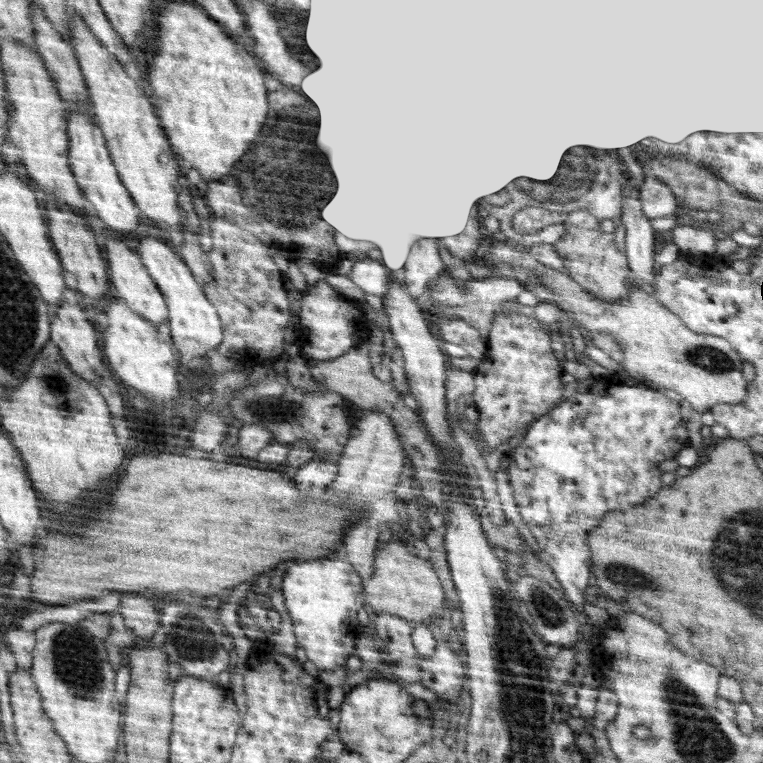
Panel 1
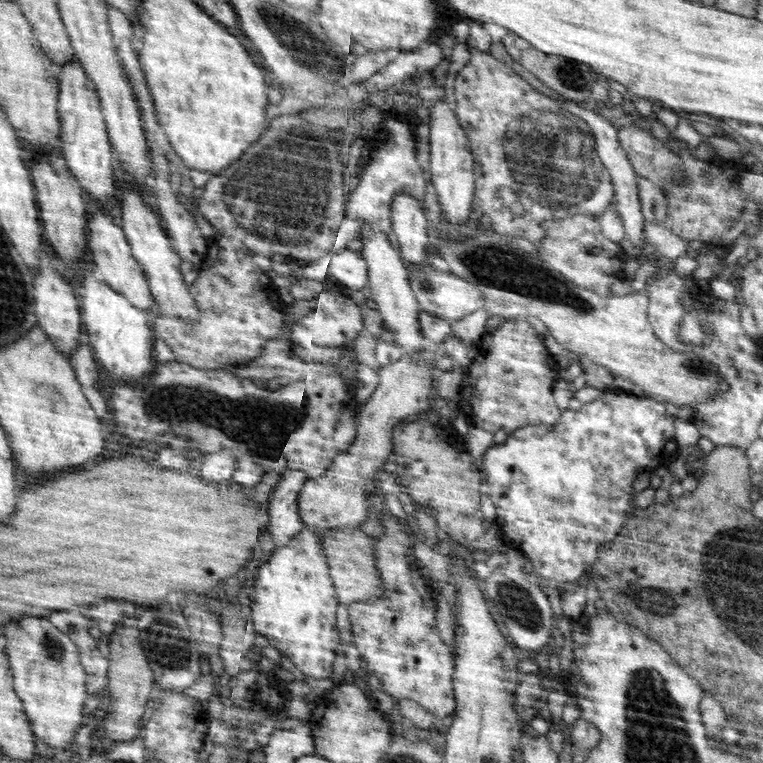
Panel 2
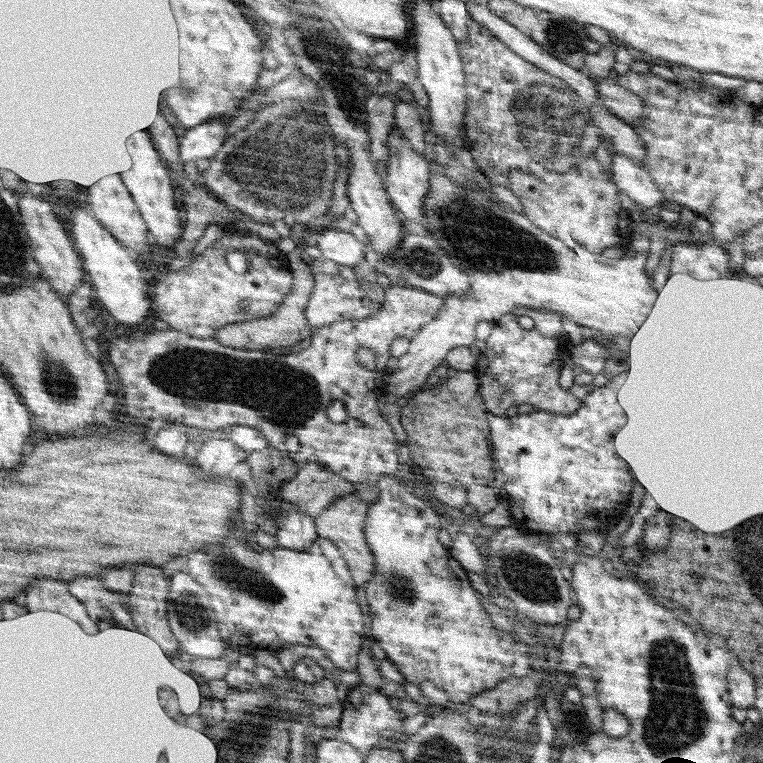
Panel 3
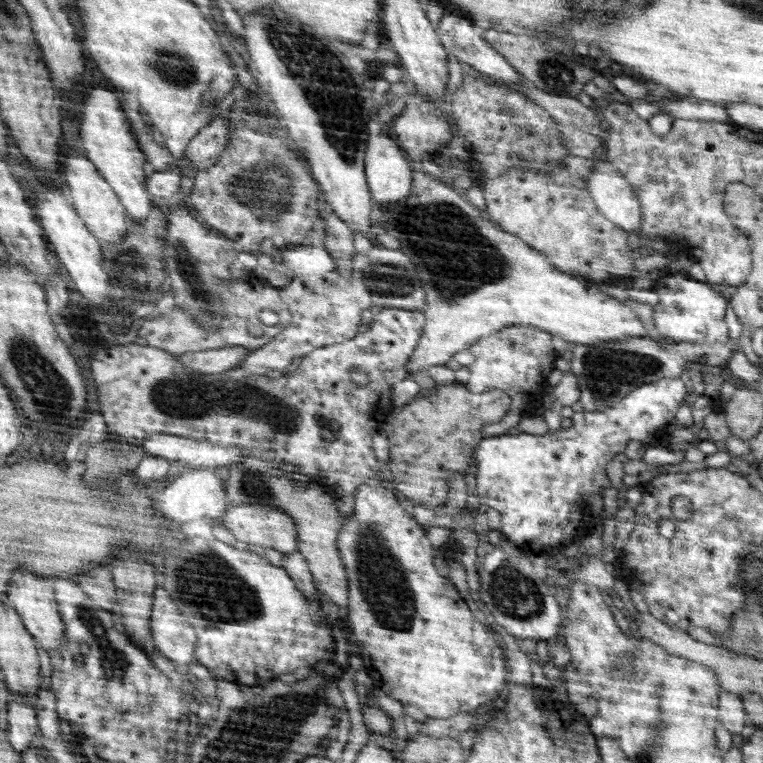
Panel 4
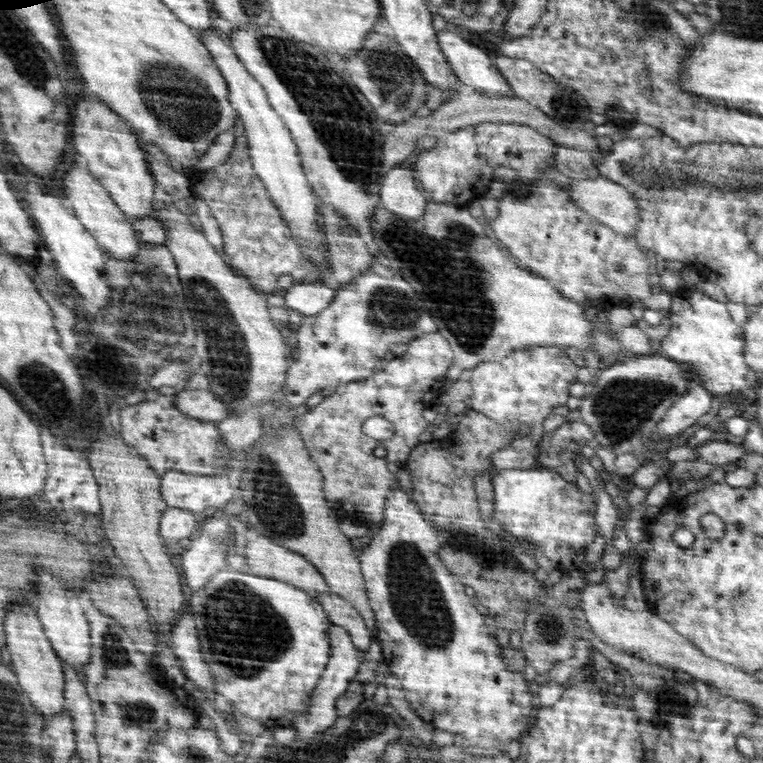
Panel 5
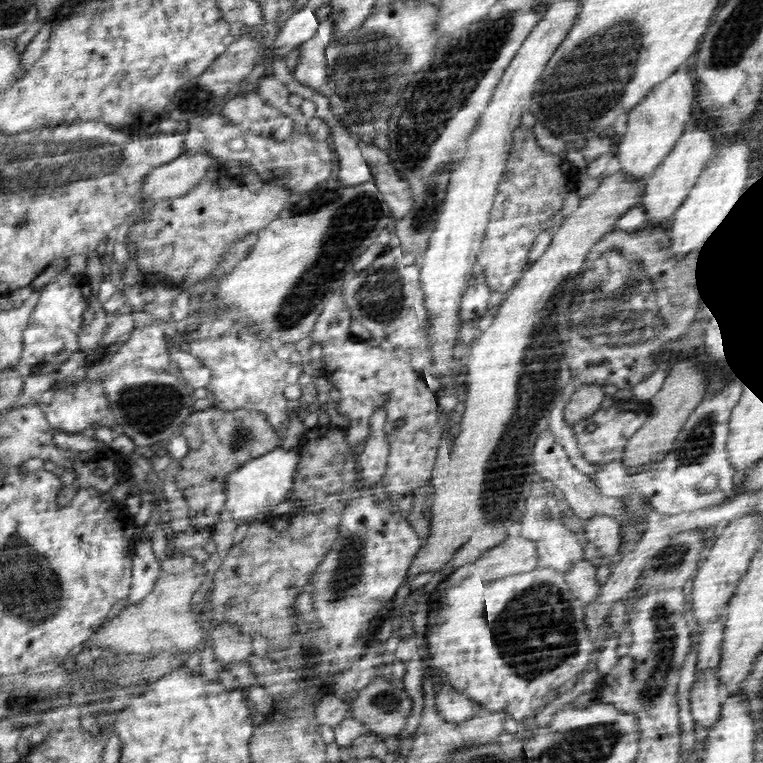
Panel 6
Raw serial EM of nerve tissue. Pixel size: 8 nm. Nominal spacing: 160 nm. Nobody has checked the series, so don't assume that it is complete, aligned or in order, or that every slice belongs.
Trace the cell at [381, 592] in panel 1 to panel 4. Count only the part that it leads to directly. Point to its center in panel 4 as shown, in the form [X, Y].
[252, 482]

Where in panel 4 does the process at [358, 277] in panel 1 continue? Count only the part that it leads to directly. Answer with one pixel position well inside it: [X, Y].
[307, 260]

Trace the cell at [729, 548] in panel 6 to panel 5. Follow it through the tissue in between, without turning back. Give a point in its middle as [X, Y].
[61, 611]

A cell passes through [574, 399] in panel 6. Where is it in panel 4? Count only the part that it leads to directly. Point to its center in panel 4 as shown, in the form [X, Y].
[218, 361]

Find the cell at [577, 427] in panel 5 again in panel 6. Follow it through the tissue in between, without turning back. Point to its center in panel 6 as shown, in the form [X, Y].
[219, 442]

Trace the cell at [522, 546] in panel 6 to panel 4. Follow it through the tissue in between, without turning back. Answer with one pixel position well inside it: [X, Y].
[266, 526]

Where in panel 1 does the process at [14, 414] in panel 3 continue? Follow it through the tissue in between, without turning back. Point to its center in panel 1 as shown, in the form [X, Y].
[6, 476]

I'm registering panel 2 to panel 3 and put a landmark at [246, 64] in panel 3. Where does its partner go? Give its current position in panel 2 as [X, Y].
[242, 95]

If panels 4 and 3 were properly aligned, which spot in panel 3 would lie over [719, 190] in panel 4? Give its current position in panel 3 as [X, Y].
[721, 159]

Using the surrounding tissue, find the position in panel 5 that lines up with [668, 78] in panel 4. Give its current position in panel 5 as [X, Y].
[685, 100]

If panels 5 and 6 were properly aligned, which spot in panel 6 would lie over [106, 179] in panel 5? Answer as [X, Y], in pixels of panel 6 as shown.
[652, 170]

